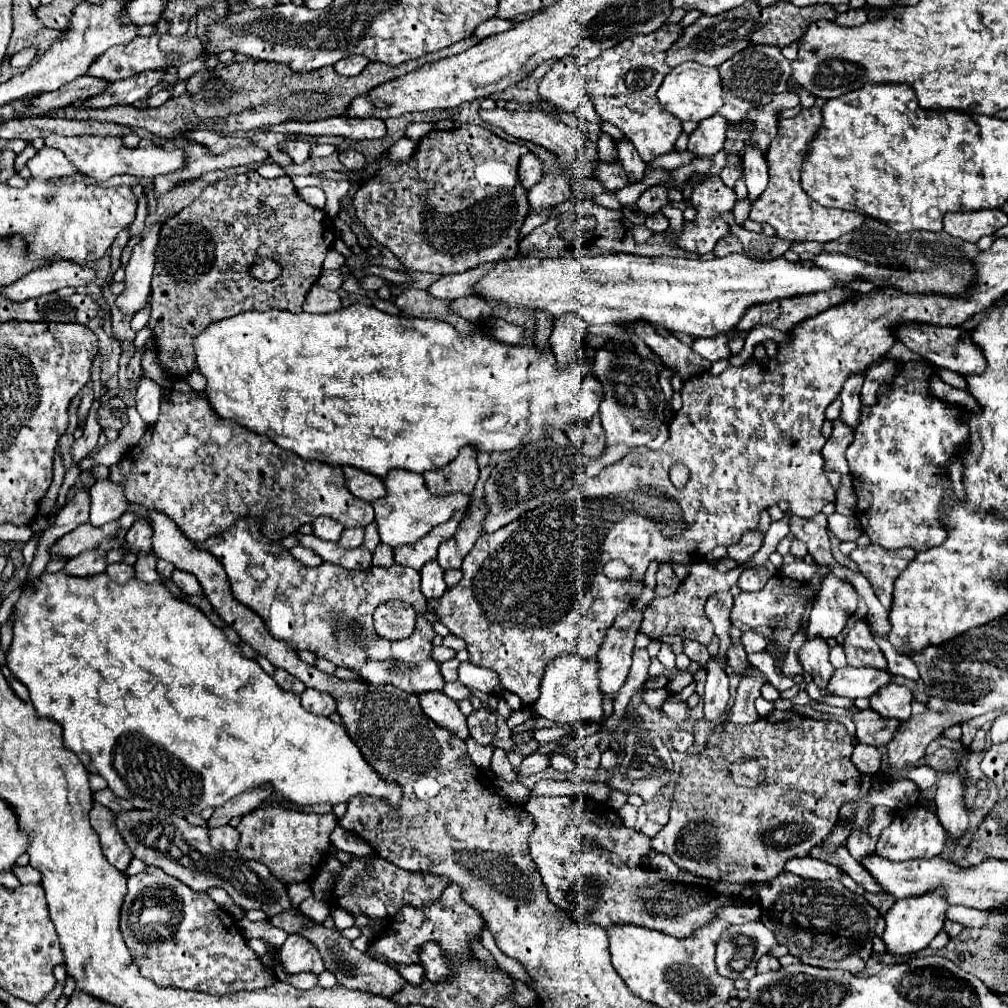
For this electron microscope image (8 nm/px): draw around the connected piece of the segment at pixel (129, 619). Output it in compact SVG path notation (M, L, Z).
M65 571L57 573L41 573L35 577L17 599L13 607L13 641L7 651L7 667L9 671L29 689L31 703L35 707L37 717L51 717L63 729L63 741L69 751L73 751L89 773L97 773L107 779L109 789L123 799L129 799L135 809L145 809L163 815L181 815L201 813L207 807L221 807L229 799L237 797L243 791L255 789L261 783L273 783L275 793L287 801L293 801L299 807L317 805L317 803L347 803L353 795L373 795L387 799L391 805L399 805L401 787L385 781L379 773L363 759L353 739L347 735L343 725L333 723L329 717L319 717L301 707L301 699L297 693L285 693L273 677L269 677L257 661L241 655L241 649L227 641L227 635L217 629L199 607L189 605L183 599L177 599L169 593L161 583L143 583L139 579L131 579L123 585L111 581L105 573L91 577L75 577Z

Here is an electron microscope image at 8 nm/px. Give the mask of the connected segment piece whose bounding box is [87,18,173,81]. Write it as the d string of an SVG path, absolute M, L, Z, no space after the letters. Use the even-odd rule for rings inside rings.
M161 18L157 23L157 32L151 37L135 37L127 45L115 45L107 49L87 71L91 77L117 81L133 77L147 69L167 69L173 65L171 57L167 57L158 43L171 25L171 21Z

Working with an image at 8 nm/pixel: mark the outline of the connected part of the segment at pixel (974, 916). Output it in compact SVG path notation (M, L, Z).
M951 905L947 909L947 919L957 921L963 927L985 927L985 923L987 923L987 915L983 911L961 907L961 905Z

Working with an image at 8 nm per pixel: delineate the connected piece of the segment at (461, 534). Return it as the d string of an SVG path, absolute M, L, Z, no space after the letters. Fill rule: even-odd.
M473 499L473 505L467 507L463 521L459 523L457 533L441 543L439 547L439 555L437 555L437 563L443 569L457 569L461 567L465 555L473 549L475 541L481 535L481 527L483 527L483 517L487 517L487 505L483 499Z

